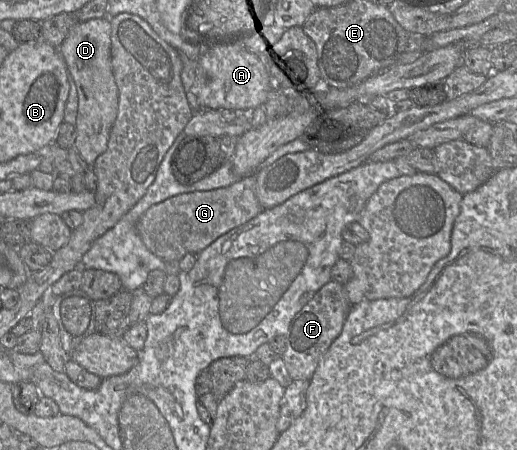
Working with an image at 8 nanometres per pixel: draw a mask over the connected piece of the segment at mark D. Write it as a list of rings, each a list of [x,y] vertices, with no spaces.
[[[109,17],[78,22],[59,47],[78,92],[78,113],[74,148],[93,167],[108,146],[111,128],[118,114],[119,91],[112,71],[111,23]]]

